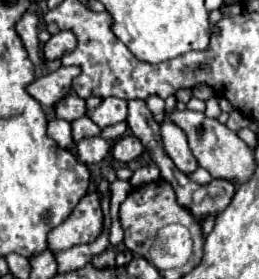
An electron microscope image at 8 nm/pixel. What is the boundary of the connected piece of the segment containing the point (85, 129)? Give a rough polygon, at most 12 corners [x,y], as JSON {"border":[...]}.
{"border":[[86,115],[72,121],[72,135],[78,143],[84,137],[100,135],[96,123]]}

